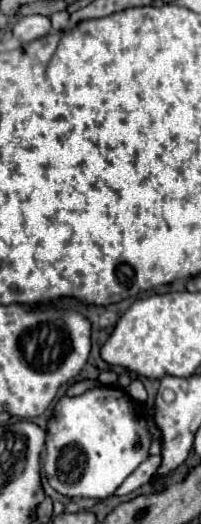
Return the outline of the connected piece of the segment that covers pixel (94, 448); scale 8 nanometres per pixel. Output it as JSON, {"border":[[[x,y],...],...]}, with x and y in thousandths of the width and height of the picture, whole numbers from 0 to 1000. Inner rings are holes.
{"border":[[[502,735],[393,758],[303,758],[264,781],[264,792],[274,796],[244,800],[234,811],[244,834],[234,834],[234,872],[214,891],[244,926],[343,952],[363,948],[552,952],[562,937],[622,918],[622,910],[741,872],[731,857],[751,849],[751,838],[731,826],[731,807],[692,788],[672,788],[652,758],[602,742],[572,742],[552,735]]]}

